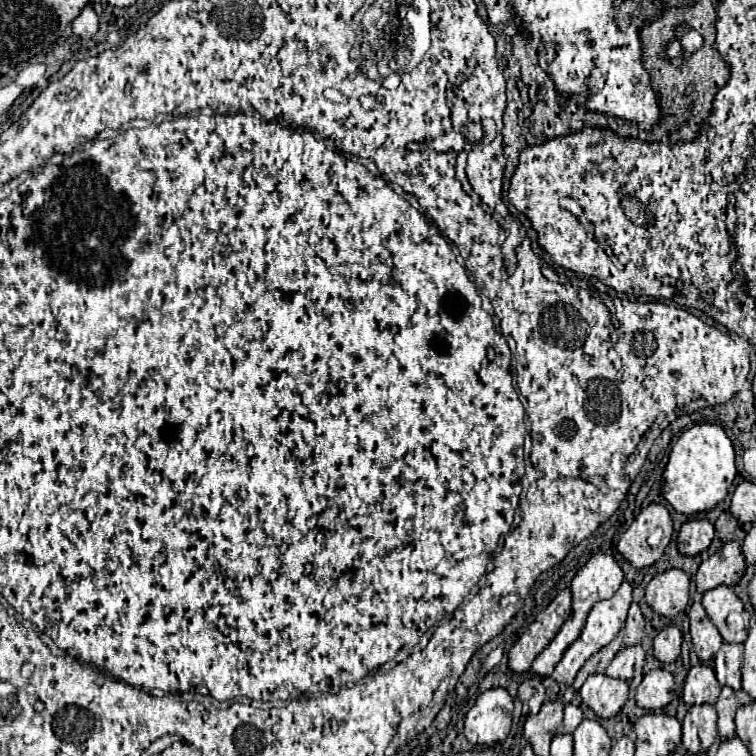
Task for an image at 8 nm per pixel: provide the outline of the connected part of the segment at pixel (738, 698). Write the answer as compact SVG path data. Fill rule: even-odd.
M728 686L722 688L722 694L714 706L718 712L718 734L722 738L734 738L734 714L740 706L750 702L752 700L744 690L732 690Z

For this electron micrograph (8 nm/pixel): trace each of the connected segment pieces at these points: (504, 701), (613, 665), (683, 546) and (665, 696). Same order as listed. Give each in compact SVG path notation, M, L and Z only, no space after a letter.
M492 688L478 696L464 720L468 742L478 746L494 746L510 734L512 696L504 688Z
M630 646L620 650L614 660L610 662L610 666L606 668L606 674L610 678L620 678L624 682L632 682L634 678L634 670L644 666L644 650L642 646Z
M690 520L680 528L678 534L678 552L684 556L696 556L704 552L714 538L714 526L706 520Z
M650 670L636 688L636 704L644 710L658 710L672 702L674 676L666 670Z

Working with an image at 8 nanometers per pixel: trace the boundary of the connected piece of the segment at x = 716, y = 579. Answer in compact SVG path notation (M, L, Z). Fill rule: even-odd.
M738 542L724 544L722 550L706 558L696 574L698 592L708 592L720 584L734 586L746 570L746 562L742 556L742 548Z

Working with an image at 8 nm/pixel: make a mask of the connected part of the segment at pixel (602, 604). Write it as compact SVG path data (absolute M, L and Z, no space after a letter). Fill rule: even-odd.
M622 582L620 590L618 590L612 598L600 600L598 604L594 604L594 608L592 608L590 614L588 614L588 622L586 622L586 626L584 626L580 638L564 652L562 660L558 662L558 666L556 666L554 672L552 672L552 678L554 678L556 682L572 684L574 678L576 678L576 672L584 666L584 662L586 662L592 654L596 654L600 648L604 648L606 644L610 644L610 642L618 636L620 628L622 628L624 622L626 622L626 614L628 614L630 602L632 602L632 586L630 586L628 582Z

